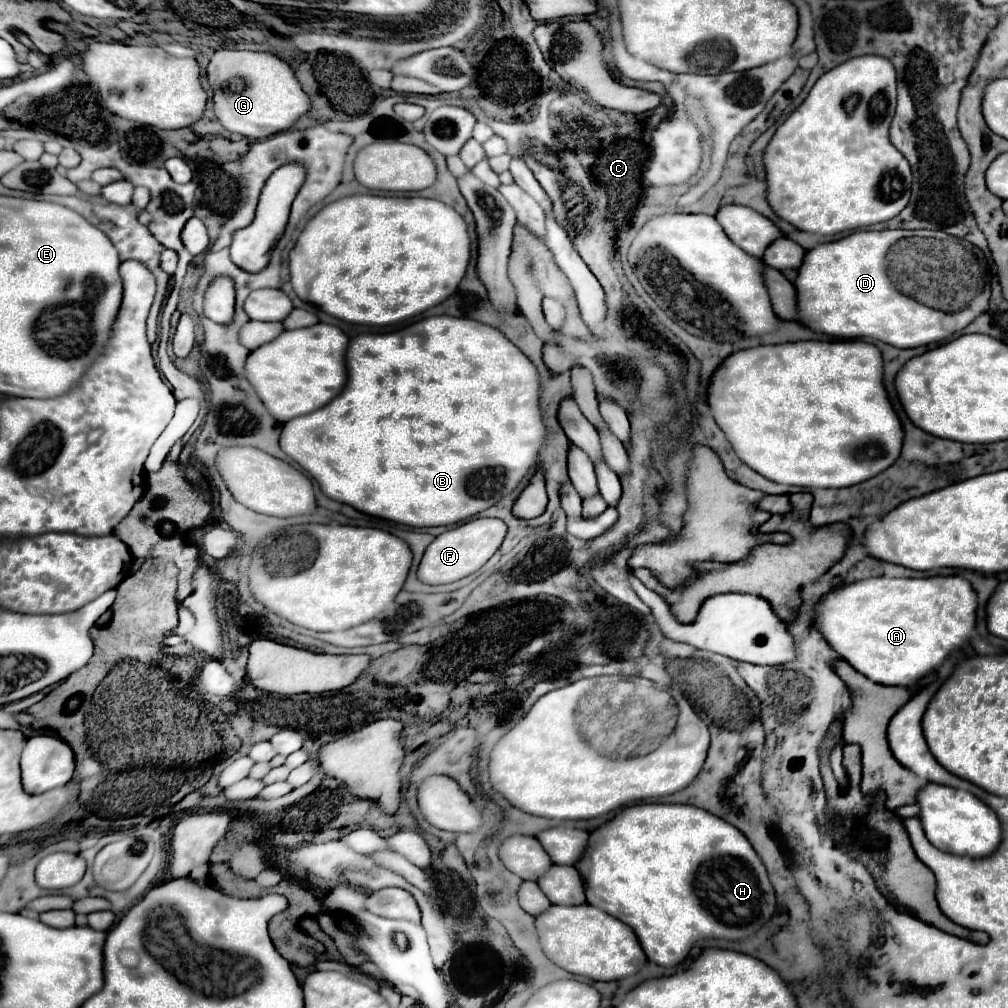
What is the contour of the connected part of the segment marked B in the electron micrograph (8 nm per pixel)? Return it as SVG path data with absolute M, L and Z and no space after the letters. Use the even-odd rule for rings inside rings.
M438 315L438 317L426 317L404 331L386 333L386 335L358 335L348 345L346 371L348 371L348 381L346 381L342 393L336 395L322 409L302 415L302 417L294 417L288 423L284 423L282 437L280 437L282 451L290 459L294 459L304 471L308 471L318 481L322 493L330 499L348 503L362 513L368 513L368 515L374 515L380 519L388 519L394 523L410 525L410 527L452 525L452 523L458 523L470 515L476 515L476 513L496 505L504 495L514 491L518 481L538 461L538 453L540 453L540 447L544 445L544 437L546 437L546 427L542 423L542 411L538 405L538 397L540 397L538 371L516 345L512 345L498 329L494 329L490 325L484 325L480 321L466 319L466 317ZM476 469L490 469L490 471L488 471L488 475L482 477L484 483L482 483L480 495L474 497L466 489L466 481L472 473L476 473Z

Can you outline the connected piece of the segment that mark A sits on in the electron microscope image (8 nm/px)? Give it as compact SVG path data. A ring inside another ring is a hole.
M958 575L890 579L872 577L832 589L814 609L814 627L858 673L880 685L910 685L940 667L950 651L970 641L976 593Z

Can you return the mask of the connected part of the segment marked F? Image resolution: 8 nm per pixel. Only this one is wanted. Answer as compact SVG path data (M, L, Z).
M484 517L472 519L460 527L444 531L424 551L416 577L418 581L428 585L442 585L464 579L474 571L478 571L494 555L494 551L502 545L504 537L506 537L506 523L500 519L484 519Z

